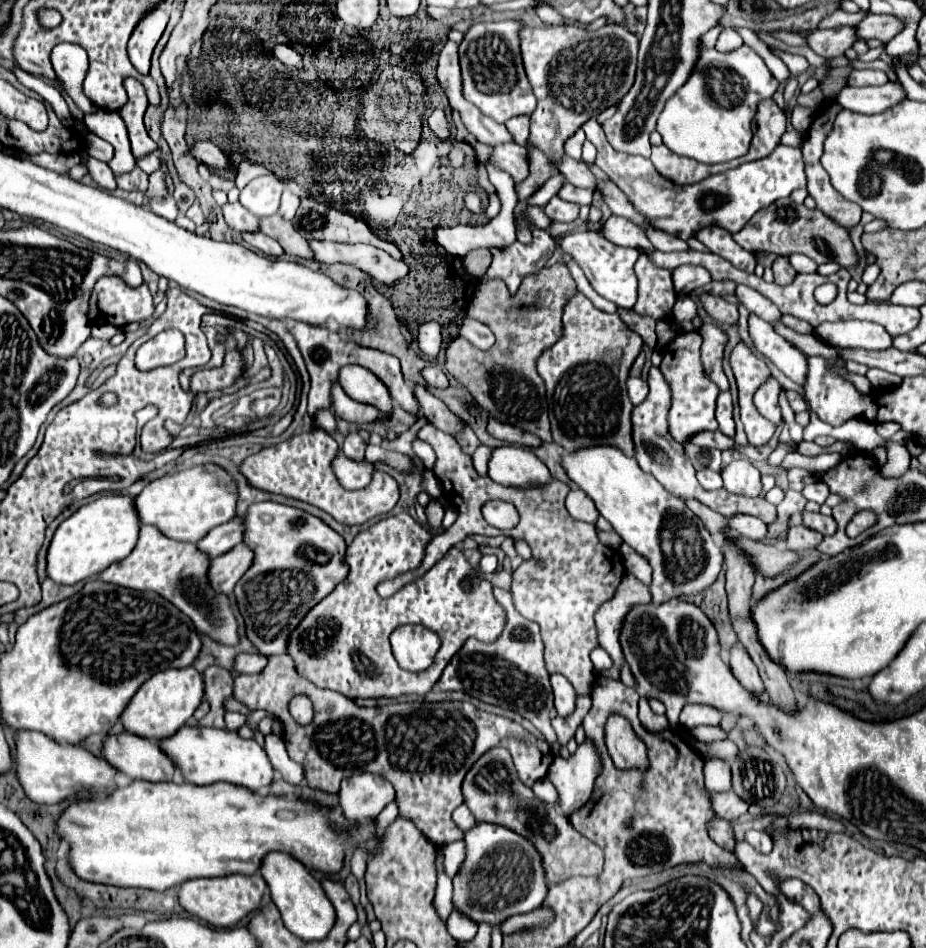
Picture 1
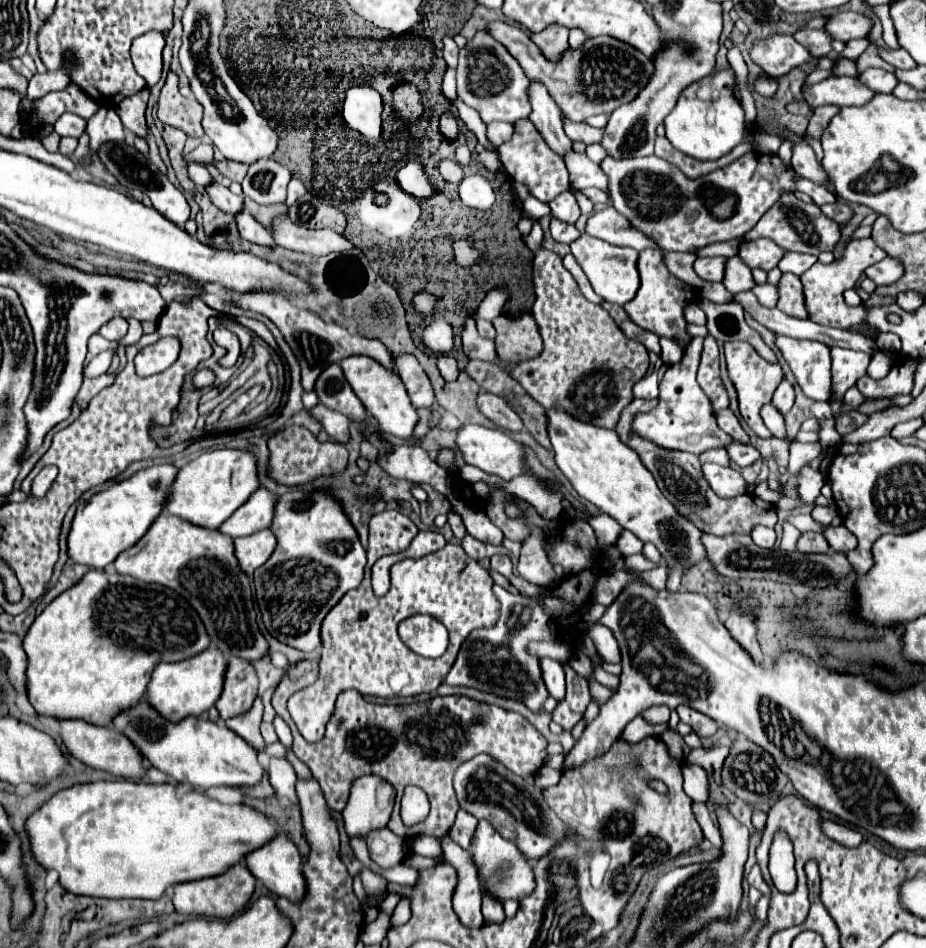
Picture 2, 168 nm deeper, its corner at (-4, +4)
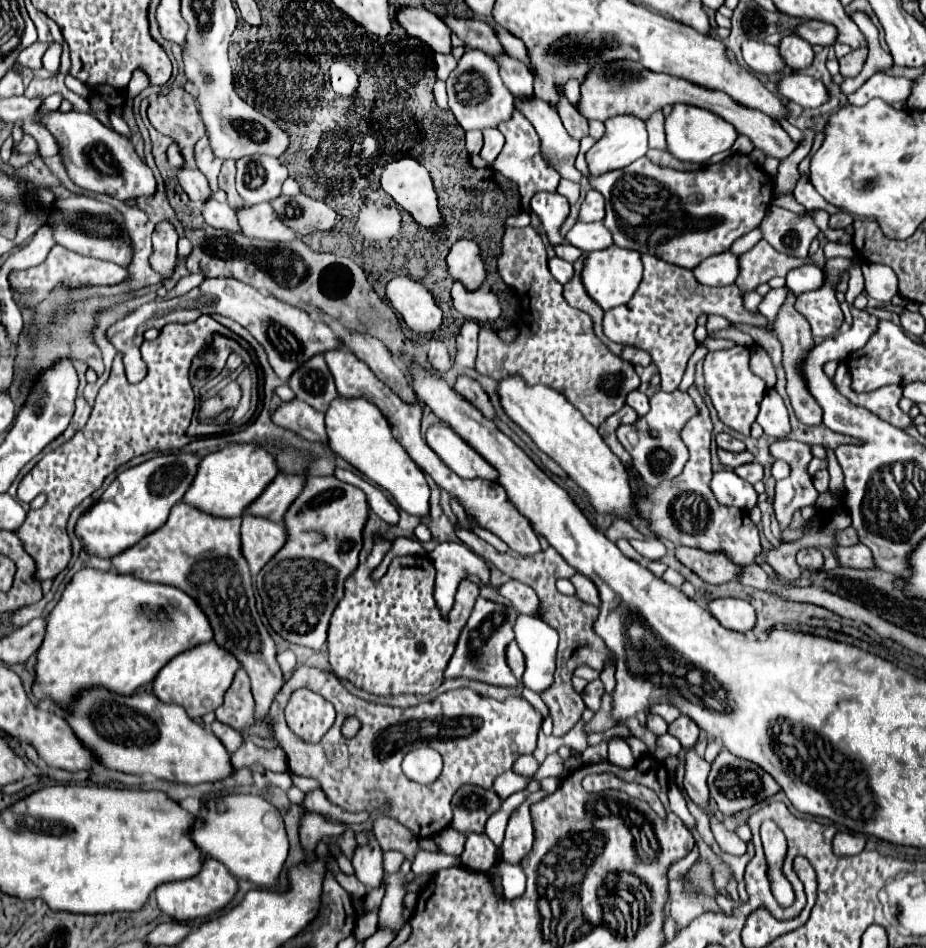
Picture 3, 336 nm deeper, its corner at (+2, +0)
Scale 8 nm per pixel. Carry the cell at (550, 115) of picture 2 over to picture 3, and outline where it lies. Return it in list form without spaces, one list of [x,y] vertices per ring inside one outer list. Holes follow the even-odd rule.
[[[507,52],[495,56],[493,60],[501,66],[501,80],[513,96],[533,96],[533,76],[523,62],[517,62],[517,58],[509,56]]]

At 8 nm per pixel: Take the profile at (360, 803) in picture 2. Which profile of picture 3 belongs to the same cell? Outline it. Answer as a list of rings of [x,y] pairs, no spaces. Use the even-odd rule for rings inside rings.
[[[369,834],[369,838],[371,842],[367,846],[357,846],[351,864],[355,868],[355,876],[359,878],[359,882],[365,884],[365,888],[373,890],[381,886],[385,872],[383,872],[383,850],[379,848],[373,834]]]

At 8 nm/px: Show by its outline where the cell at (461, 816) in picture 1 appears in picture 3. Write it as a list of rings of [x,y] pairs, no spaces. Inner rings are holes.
[[[451,826],[441,830],[437,836],[433,836],[433,840],[435,840],[437,850],[441,854],[455,854],[455,856],[459,856],[463,852],[465,836],[461,832],[457,832],[457,830],[451,830]]]

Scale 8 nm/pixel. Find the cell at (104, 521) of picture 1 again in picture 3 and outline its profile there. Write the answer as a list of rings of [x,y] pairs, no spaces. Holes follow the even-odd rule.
[[[175,452],[151,458],[121,472],[103,492],[99,502],[95,502],[77,522],[75,532],[83,540],[85,550],[99,558],[113,558],[137,544],[143,536],[161,528],[167,522],[173,504],[185,496],[185,490],[189,490],[199,462],[201,456],[195,452]]]

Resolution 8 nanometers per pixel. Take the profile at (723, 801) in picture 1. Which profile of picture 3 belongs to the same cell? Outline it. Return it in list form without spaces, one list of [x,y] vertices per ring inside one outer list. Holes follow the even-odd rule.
[[[841,832],[833,840],[833,852],[837,856],[853,856],[865,848],[865,842],[867,842],[867,838],[863,834]]]

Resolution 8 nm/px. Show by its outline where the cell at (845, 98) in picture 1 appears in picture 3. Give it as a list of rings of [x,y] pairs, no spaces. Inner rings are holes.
[[[789,72],[781,76],[775,88],[783,98],[803,108],[817,108],[829,100],[829,94],[819,80],[807,74],[799,74],[799,72]]]

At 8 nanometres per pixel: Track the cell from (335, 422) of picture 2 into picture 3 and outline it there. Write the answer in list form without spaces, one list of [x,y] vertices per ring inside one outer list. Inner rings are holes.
[[[293,398],[291,402],[281,404],[273,414],[271,420],[287,430],[293,430],[297,434],[301,434],[307,440],[313,442],[327,442],[327,434],[325,434],[325,422],[323,422],[323,414],[313,410],[309,404]]]

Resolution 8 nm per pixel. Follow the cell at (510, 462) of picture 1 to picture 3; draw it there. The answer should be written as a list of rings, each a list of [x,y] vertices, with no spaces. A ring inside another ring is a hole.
[[[433,424],[427,430],[429,448],[461,478],[485,478],[497,480],[497,470],[485,462],[471,446],[461,442],[461,438],[445,424]]]

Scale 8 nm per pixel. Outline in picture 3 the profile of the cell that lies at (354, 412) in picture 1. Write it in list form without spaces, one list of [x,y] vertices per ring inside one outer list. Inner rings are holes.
[[[321,354],[309,358],[309,362],[303,362],[297,366],[297,370],[291,374],[287,386],[295,392],[295,398],[307,402],[317,412],[325,412],[333,398],[337,398],[337,390],[333,384],[333,376],[323,360]]]

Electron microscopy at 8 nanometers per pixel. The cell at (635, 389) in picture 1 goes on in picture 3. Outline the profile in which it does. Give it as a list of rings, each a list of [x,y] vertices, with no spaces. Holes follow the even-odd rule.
[[[633,390],[629,392],[627,396],[627,404],[639,414],[639,416],[645,416],[649,412],[649,398],[641,392],[641,390]]]

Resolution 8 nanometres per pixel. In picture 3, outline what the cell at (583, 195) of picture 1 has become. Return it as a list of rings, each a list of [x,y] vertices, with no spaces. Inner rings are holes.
[[[589,190],[585,200],[581,202],[577,222],[599,222],[605,218],[605,202],[597,190]]]

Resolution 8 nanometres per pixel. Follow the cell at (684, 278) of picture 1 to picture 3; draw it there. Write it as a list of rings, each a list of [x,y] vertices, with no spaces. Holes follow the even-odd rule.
[[[721,252],[709,256],[693,270],[693,274],[705,286],[733,284],[739,274],[739,256],[733,252]]]

